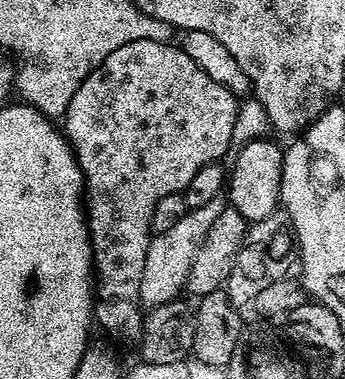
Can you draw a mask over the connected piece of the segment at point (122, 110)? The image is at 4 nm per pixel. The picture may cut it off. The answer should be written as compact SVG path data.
M138 39L127 41L125 45L117 45L102 63L93 67L88 72L88 77L81 83L74 97L70 101L67 111L62 118L62 132L72 146L72 153L76 156L78 167L84 176L86 190L86 220L88 222L88 236L92 239L92 264L94 266L94 321L97 326L101 325L112 337L120 341L139 342L140 332L144 330L145 310L140 304L140 288L142 287L142 267L146 267L146 251L150 234L152 233L152 216L154 207L158 207L158 199L164 198L171 193L183 193L188 188L190 179L202 171L202 167L215 165L221 160L227 149L233 148L232 132L234 131L234 119L238 108L238 99L222 83L214 83L190 55L179 44L167 41L151 41L150 39Z

